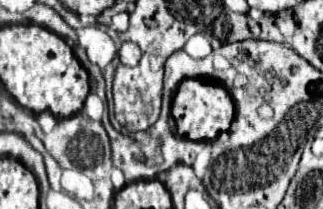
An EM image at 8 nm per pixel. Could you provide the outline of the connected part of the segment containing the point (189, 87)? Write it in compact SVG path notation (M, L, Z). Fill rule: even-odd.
M189 78L181 82L175 98L171 114L177 124L177 132L189 140L215 140L221 132L227 132L233 116L235 116L235 104L231 94L221 82L201 80L201 78Z

